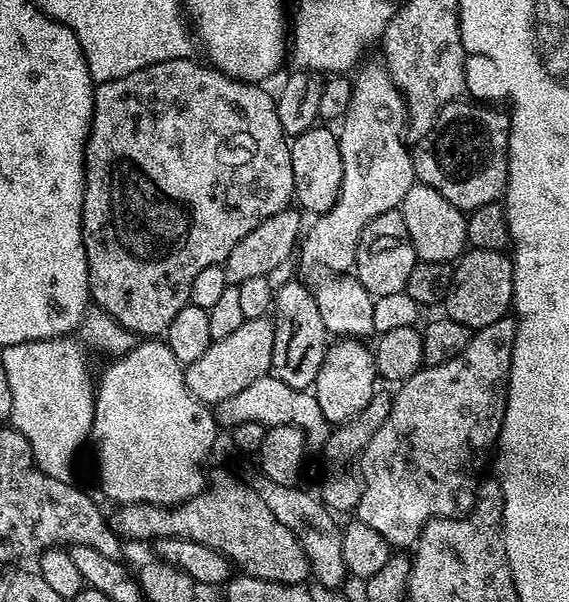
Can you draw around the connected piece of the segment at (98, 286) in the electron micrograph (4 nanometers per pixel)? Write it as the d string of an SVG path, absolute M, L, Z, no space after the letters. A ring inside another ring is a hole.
M185 57L184 59L168 59L164 63L152 63L140 71L132 71L132 75L124 75L120 79L101 82L95 88L94 118L90 124L90 138L86 141L86 190L84 191L84 199L82 200L82 242L86 248L86 262L88 263L88 275L90 276L90 296L93 304L101 312L107 313L113 321L120 323L120 327L124 327L129 333L133 333L142 339L154 339L159 335L165 334L180 310L185 305L190 304L192 279L196 279L196 275L200 275L200 271L204 267L208 267L209 265L222 265L226 262L228 255L232 255L232 247L236 247L236 243L240 243L240 239L244 239L244 235L248 235L248 231L252 231L252 227L260 227L260 223L264 223L264 219L276 215L276 211L285 209L291 204L294 196L294 180L292 179L290 141L287 138L286 132L280 127L278 102L275 94L273 92L269 93L268 90L262 88L266 87L253 81L239 81L237 77L230 77L227 73L223 73L221 69L215 69L209 63L203 63L201 65L198 59L191 59L189 57Z

